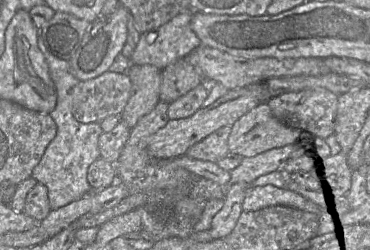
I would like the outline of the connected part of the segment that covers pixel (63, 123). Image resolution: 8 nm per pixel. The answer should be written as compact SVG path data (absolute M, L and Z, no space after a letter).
M47 47L43 49L42 54L48 64L57 94L56 106L50 113L56 123L57 133L48 144L40 162L33 169L31 177L47 187L50 207L55 210L91 192L87 171L89 166L100 157L99 137L103 130L100 123L80 123L73 116L73 91L80 81L71 73L69 60L55 57Z

